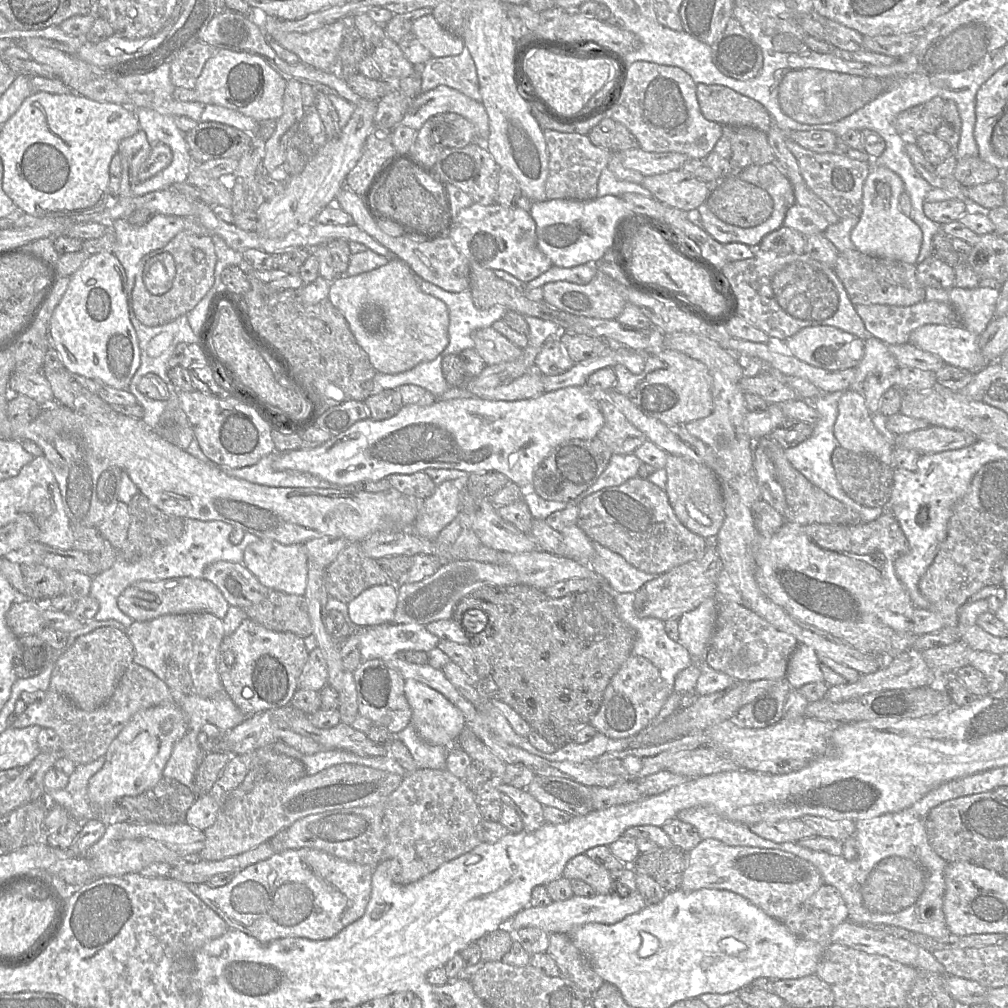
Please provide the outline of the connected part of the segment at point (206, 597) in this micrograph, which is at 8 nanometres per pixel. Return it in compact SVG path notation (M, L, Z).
M178 577L164 580L141 580L128 586L118 597L118 607L134 621L150 621L167 614L209 612L223 620L229 604L221 591L205 578Z

